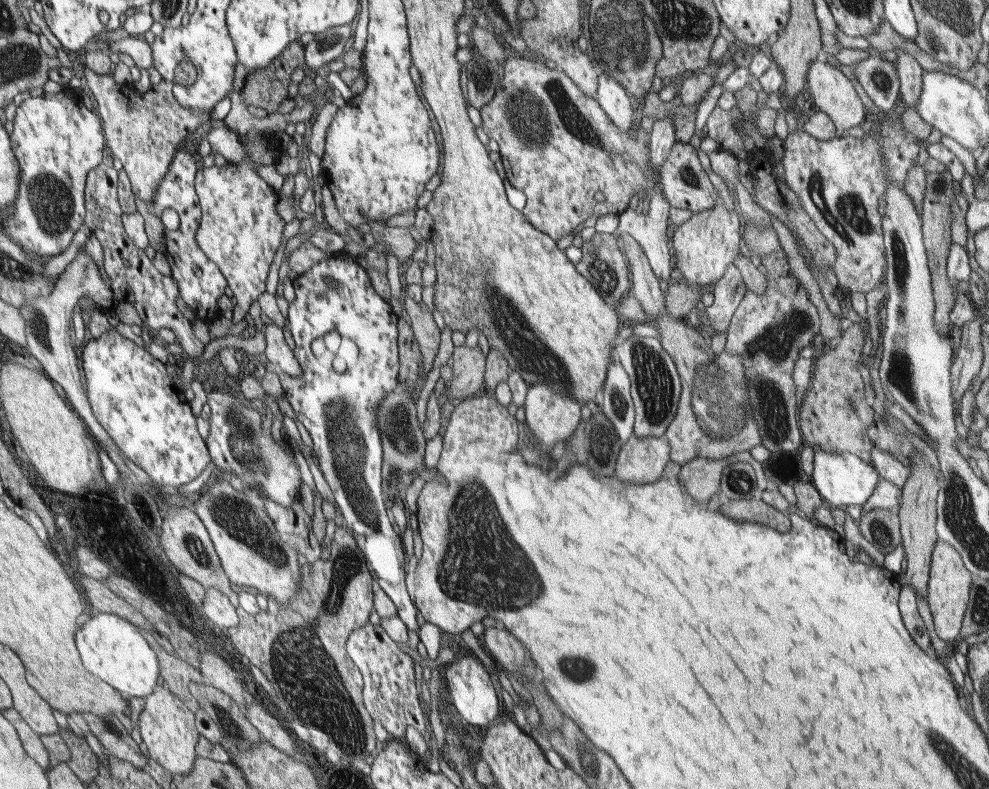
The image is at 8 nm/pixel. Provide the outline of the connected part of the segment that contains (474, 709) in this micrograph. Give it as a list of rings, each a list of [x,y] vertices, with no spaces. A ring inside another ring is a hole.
[[[468,654],[464,659],[456,657],[447,667],[446,680],[451,694],[451,700],[460,718],[475,727],[487,726],[500,714],[500,700],[494,690],[494,684],[490,682],[488,672],[480,664],[480,660],[474,654]]]

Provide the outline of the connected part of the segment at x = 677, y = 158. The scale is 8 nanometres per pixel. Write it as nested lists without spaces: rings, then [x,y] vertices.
[[[676,141],[671,149],[670,157],[660,166],[657,172],[660,180],[660,187],[664,193],[664,199],[672,208],[680,208],[682,210],[690,210],[695,213],[705,211],[718,204],[718,193],[714,189],[710,178],[704,171],[700,161],[698,160],[697,149],[692,147],[690,143]]]

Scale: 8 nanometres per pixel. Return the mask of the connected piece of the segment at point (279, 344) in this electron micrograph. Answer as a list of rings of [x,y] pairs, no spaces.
[[[265,320],[264,334],[266,335],[265,355],[271,364],[274,364],[279,372],[299,377],[301,368],[294,356],[293,350],[286,343],[283,330],[274,322]]]

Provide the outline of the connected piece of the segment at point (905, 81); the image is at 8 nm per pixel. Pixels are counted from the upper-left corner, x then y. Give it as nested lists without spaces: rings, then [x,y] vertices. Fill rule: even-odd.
[[[894,50],[897,62],[894,63],[898,78],[900,78],[900,91],[904,102],[909,107],[915,107],[922,91],[922,68],[918,62],[903,50]]]

